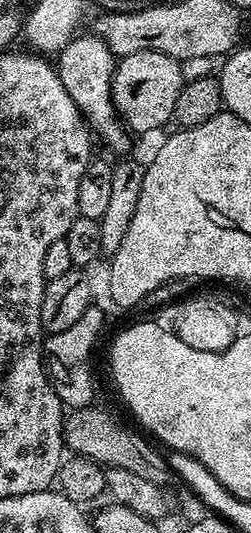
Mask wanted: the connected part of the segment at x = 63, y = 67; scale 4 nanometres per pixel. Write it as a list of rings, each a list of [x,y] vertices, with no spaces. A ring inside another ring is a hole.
[[[80,33],[60,50],[59,55],[55,56],[54,66],[60,74],[62,85],[66,85],[66,93],[70,93],[70,97],[78,105],[84,122],[94,132],[95,138],[99,142],[101,139],[110,150],[124,153],[127,152],[124,150],[128,147],[130,132],[121,123],[112,100],[112,78],[116,72],[117,62],[117,56],[112,54],[112,50],[98,36],[94,33],[88,35]]]

